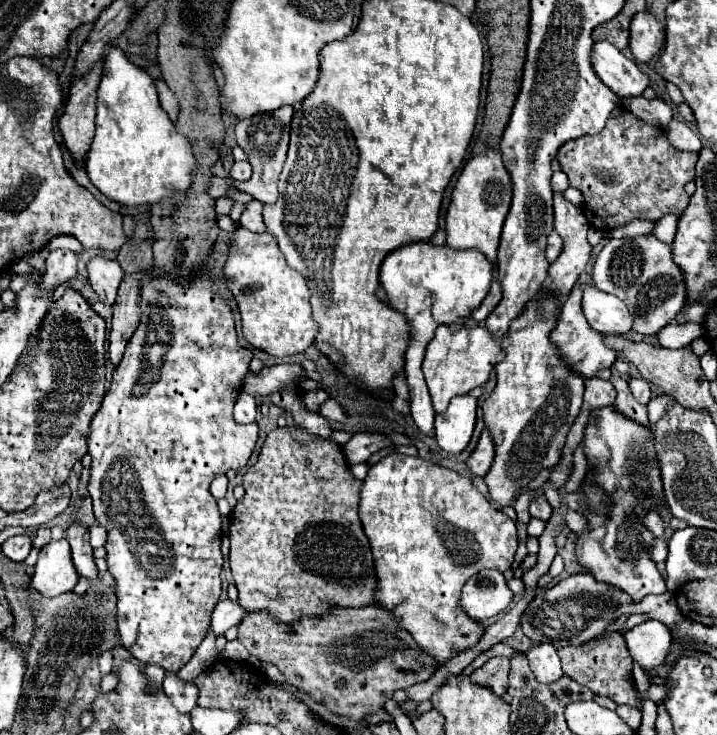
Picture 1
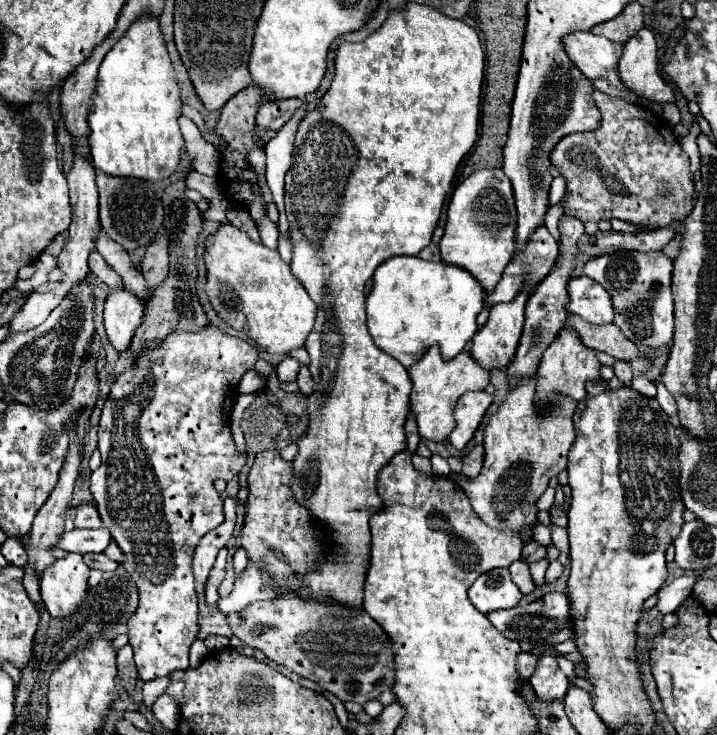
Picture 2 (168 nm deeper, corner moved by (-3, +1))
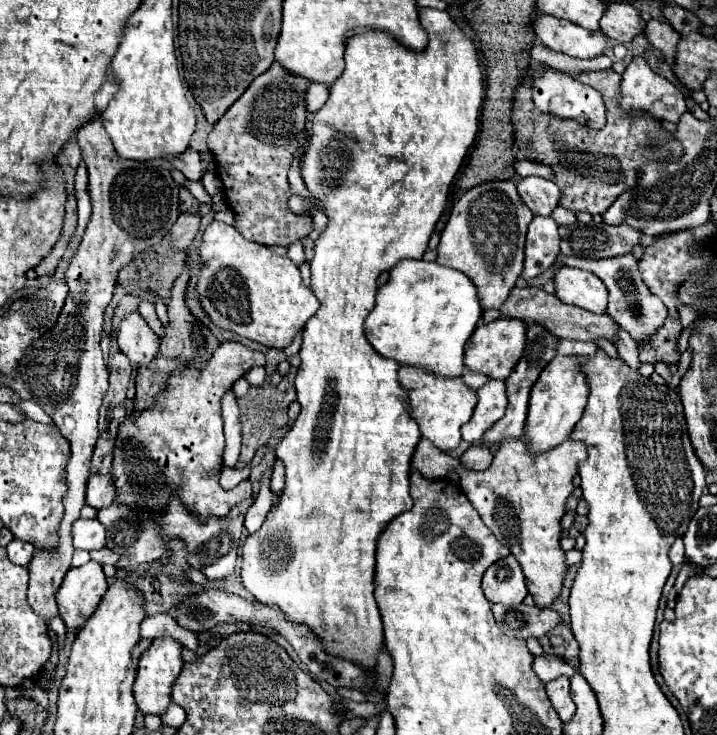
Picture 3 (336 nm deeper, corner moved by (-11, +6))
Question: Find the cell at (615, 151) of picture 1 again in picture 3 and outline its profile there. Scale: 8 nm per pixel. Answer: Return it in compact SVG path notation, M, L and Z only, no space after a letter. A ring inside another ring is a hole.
M614 69L598 73L580 73L574 79L592 85L598 91L604 91L604 103L608 111L608 123L604 129L582 127L576 121L558 119L554 115L542 115L534 111L530 83L522 83L516 91L512 121L516 125L516 145L518 149L534 161L546 163L554 169L554 183L560 185L562 197L560 205L580 213L588 211L590 215L602 215L618 195L630 191L638 185L640 167L648 161L678 161L684 155L680 141L662 129L658 119L646 113L626 113L620 107L620 75Z

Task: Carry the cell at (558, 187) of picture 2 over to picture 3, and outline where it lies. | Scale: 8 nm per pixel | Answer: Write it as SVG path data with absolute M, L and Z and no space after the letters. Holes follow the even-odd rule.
M526 177L516 187L518 187L518 193L520 193L522 201L528 205L528 209L534 215L548 217L558 207L560 187L550 179Z

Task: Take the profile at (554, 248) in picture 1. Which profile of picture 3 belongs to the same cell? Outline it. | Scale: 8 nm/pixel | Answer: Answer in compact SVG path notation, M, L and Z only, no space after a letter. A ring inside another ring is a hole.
M534 217L528 227L526 237L526 259L522 281L530 281L546 273L560 255L560 235L558 225L552 217Z

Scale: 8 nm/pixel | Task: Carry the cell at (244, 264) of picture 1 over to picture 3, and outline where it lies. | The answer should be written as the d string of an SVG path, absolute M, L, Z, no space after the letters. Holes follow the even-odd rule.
M212 221L200 245L200 279L196 293L210 319L220 327L266 347L284 349L318 311L316 295L304 285L298 265L270 251L266 245L244 239L232 225Z

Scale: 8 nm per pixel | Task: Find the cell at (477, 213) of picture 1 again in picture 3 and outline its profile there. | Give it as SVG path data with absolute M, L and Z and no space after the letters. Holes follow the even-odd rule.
M488 181L468 189L454 205L438 245L438 263L466 273L478 287L482 309L498 309L508 299L524 265L526 229L532 211L522 203L514 181Z

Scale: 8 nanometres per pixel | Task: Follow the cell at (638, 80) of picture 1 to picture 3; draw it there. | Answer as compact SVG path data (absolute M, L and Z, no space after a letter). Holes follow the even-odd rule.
M542 15L534 21L534 33L546 47L578 59L592 59L602 55L610 41L602 31L590 31L572 21L550 15Z

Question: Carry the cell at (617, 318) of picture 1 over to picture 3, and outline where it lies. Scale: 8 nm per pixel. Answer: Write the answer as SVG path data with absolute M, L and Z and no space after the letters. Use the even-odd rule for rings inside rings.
M564 265L556 271L554 281L556 281L556 297L560 301L582 307L592 313L606 313L608 289L590 271L572 269Z

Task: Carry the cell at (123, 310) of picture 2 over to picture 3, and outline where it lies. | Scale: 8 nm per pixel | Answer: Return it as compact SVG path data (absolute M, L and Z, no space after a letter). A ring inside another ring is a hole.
M132 311L120 321L118 345L132 365L142 367L154 359L160 343L158 335L150 329L146 319L138 311Z

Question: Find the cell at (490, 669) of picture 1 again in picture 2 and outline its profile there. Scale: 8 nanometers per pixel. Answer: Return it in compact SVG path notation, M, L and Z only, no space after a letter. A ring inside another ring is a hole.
M521 652L518 655L518 660L517 660L518 683L523 684L524 682L529 681L530 677L535 671L537 662L538 662L538 656L530 652Z

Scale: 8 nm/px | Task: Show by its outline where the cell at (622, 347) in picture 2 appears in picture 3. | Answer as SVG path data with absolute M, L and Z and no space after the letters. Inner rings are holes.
M514 287L510 291L508 301L500 307L500 311L504 317L518 317L518 319L526 321L526 325L542 323L552 335L556 335L560 339L574 339L574 341L608 339L614 343L616 335L618 335L618 323L610 315L596 315L596 313L584 311L576 305L560 303L560 299L556 295L548 295L546 291L542 291L538 287Z

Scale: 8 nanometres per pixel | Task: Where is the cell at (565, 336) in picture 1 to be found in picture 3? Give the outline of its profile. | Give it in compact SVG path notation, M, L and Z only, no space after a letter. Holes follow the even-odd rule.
M556 355L556 359L552 359L552 363L548 363L540 373L536 385L530 391L528 417L524 427L532 451L546 451L570 439L570 433L582 417L582 411L590 395L588 379L582 375L584 361L586 357L582 355Z

